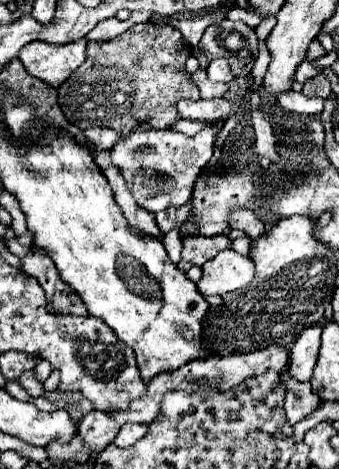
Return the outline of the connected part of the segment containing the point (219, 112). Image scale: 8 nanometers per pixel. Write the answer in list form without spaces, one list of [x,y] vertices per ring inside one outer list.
[[[225,97],[219,99],[199,99],[199,101],[189,101],[183,99],[177,103],[179,115],[183,119],[191,121],[225,121],[229,115],[233,115],[233,103]]]

